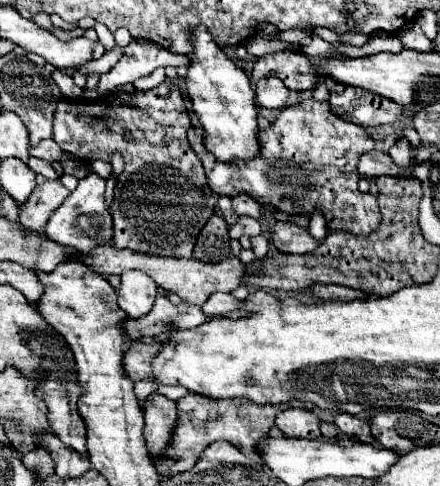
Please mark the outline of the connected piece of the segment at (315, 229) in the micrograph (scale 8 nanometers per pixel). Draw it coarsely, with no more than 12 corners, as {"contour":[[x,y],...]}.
{"contour":[[321,214],[311,216],[307,232],[317,242],[327,236],[327,226]]}

